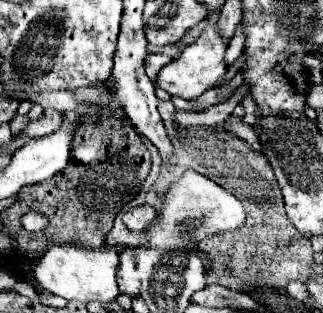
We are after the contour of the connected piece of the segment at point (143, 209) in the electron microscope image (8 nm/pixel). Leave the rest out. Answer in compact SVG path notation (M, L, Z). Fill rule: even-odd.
M142 204L142 206L136 206L124 214L124 224L130 230L142 232L154 218L156 218L156 210L150 204Z

